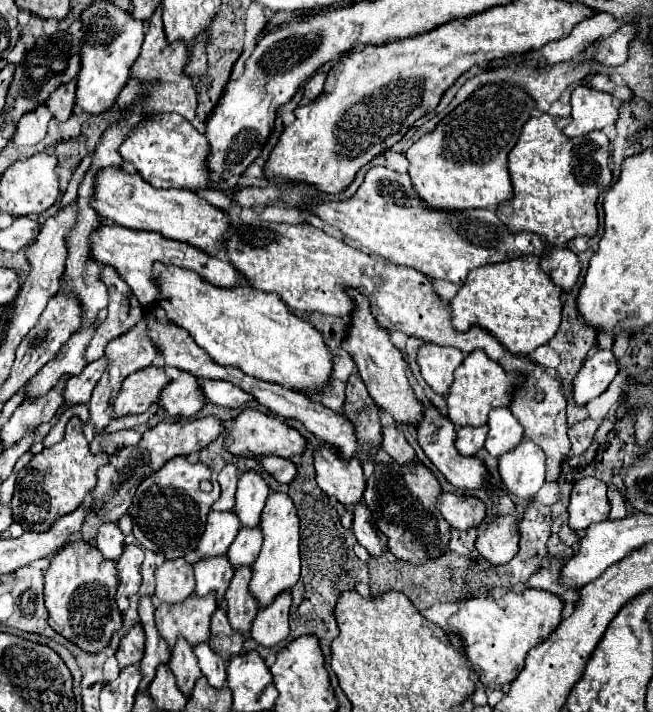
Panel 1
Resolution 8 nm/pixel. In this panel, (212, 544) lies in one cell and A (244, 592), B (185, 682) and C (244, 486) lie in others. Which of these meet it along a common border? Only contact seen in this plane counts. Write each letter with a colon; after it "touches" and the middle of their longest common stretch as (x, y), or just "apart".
A: apart
B: apart
C: touches (238, 516)

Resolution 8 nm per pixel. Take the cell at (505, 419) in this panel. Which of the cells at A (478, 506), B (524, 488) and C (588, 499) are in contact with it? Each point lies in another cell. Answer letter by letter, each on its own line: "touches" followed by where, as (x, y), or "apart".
A: apart
B: touches (512, 447)
C: apart

